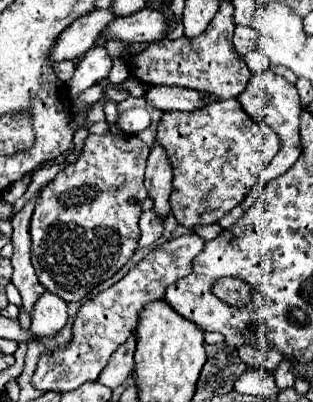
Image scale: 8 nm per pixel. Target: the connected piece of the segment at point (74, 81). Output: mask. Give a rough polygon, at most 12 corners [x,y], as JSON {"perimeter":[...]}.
{"perimeter":[[92,46],[68,83],[71,98],[104,80],[112,58]]}

